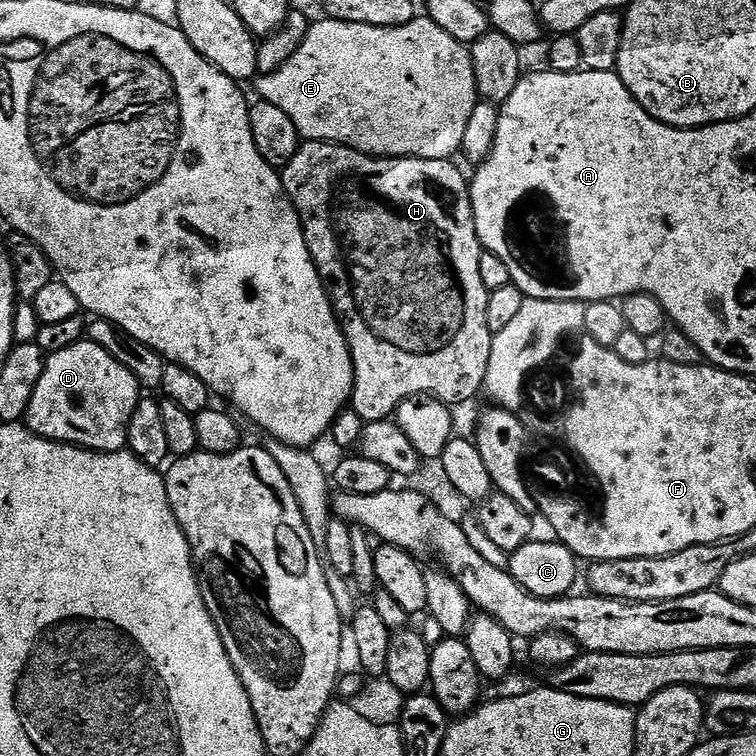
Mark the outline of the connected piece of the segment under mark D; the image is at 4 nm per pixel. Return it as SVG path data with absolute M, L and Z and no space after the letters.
M80 340L44 361L44 373L34 386L34 398L26 410L23 423L34 434L47 440L59 440L61 444L74 444L77 448L91 448L93 452L122 452L128 442L128 423L142 392L136 385L137 373L124 365L123 359L111 356L100 344L92 340Z

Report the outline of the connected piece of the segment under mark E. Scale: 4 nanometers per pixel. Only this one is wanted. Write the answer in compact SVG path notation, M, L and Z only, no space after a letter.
M327 18L313 23L306 34L306 42L298 46L298 54L286 62L274 74L265 76L257 75L254 85L260 93L259 99L278 106L278 110L285 112L290 117L290 122L300 131L305 141L331 140L334 144L344 144L359 152L365 152L368 156L413 156L423 160L447 160L455 157L462 146L462 134L470 123L470 114L474 114L474 106L478 102L476 95L476 83L474 82L474 66L472 65L472 53L463 44L459 44L442 26L438 26L427 18L417 18L406 26L394 26L383 28L382 26L358 26L354 22L338 22Z

